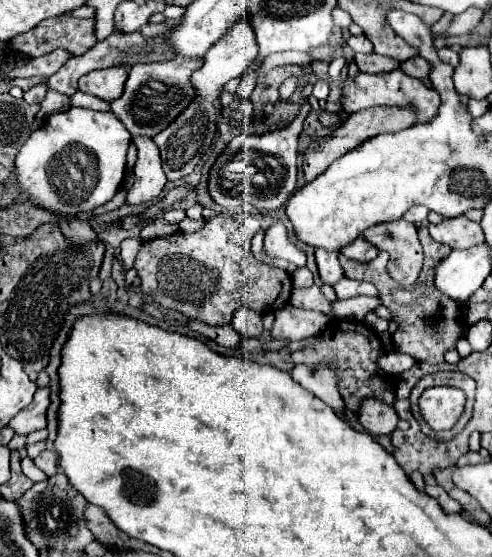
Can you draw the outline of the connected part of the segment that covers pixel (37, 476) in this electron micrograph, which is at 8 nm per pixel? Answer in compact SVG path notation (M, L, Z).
M25 457L21 461L21 467L23 473L30 479L33 480L34 483L43 481L47 479L47 476L43 471L41 471L33 462L33 460L29 457Z

